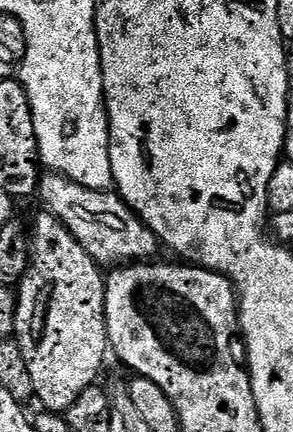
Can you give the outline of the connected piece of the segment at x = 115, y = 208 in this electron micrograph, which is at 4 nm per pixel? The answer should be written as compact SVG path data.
M48 172L40 179L39 196L44 204L42 205L43 209L63 222L66 230L70 230L72 237L83 246L86 254L90 254L97 264L101 266L123 266L133 262L148 262L155 257L152 256L155 254L156 248L158 249L155 234L139 220L136 212L121 199L119 193L110 190L106 192L90 190L81 186L80 183L66 179L64 176Z

